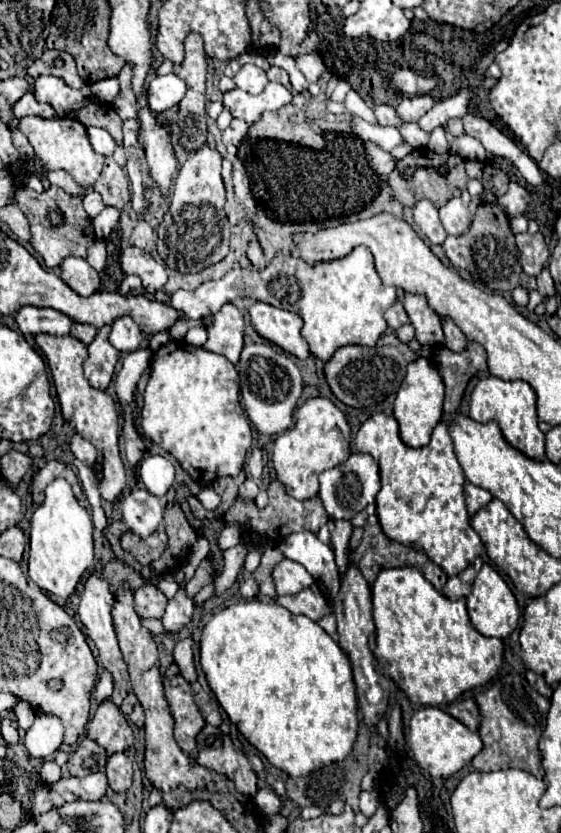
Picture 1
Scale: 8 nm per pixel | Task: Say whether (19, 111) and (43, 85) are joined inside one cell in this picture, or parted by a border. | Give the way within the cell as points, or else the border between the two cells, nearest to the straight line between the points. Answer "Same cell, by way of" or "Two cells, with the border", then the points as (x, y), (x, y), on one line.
Two cells, with the border (31, 89), (36, 100), (41, 103), (50, 104), (59, 114), (59, 117)

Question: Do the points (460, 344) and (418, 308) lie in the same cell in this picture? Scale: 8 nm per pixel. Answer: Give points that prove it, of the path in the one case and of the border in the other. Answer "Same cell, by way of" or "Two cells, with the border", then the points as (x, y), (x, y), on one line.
Two cells, with the border (441, 317), (442, 328), (445, 336), (445, 345)

